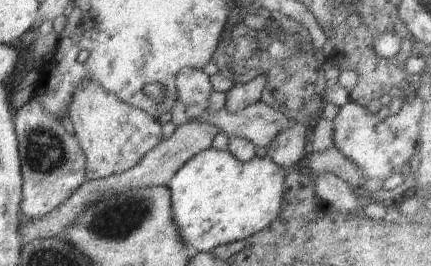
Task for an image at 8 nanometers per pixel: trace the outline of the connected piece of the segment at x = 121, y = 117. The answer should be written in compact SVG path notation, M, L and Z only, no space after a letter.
M84 81L73 92L68 111L73 134L86 155L86 181L100 180L135 167L164 138L158 120L107 93L96 81Z

